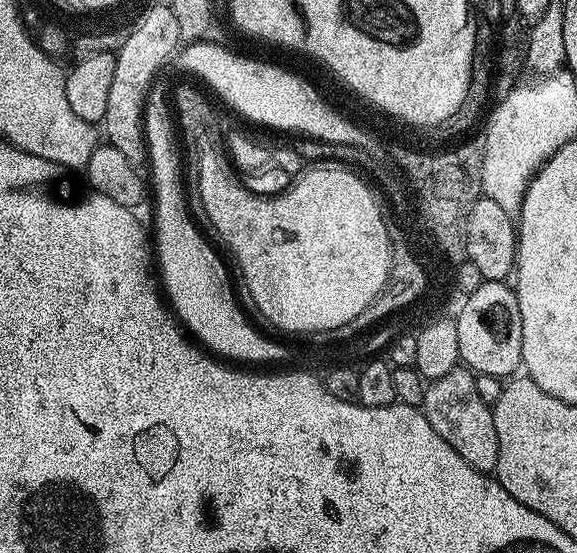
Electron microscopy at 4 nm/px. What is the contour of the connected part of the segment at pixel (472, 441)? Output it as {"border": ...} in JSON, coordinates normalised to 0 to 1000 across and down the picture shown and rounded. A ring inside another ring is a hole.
{"border":[[[790,665],[768,684],[754,685],[737,700],[730,740],[742,767],[821,850],[856,854],[863,846],[863,797],[851,729],[825,709],[823,678],[808,665]]]}

